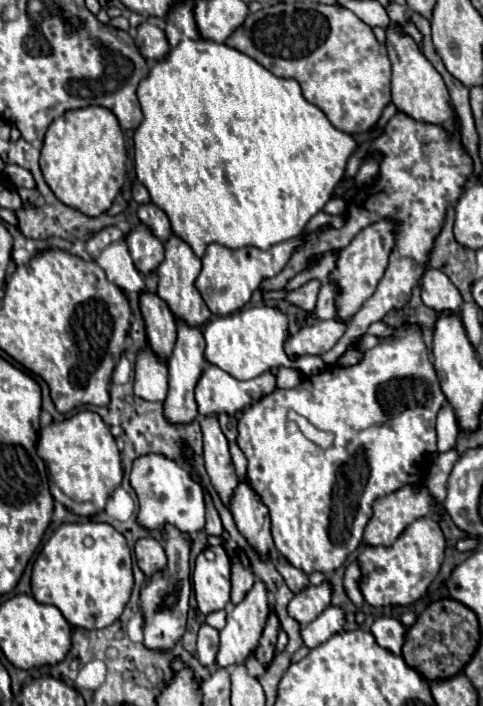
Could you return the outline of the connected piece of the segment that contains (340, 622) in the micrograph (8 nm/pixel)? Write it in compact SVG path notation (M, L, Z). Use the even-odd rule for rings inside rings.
M336 605L326 607L324 613L320 613L314 621L300 627L302 645L308 649L314 649L314 647L326 643L332 635L344 631L344 623L346 623L346 615L340 607L336 607Z

